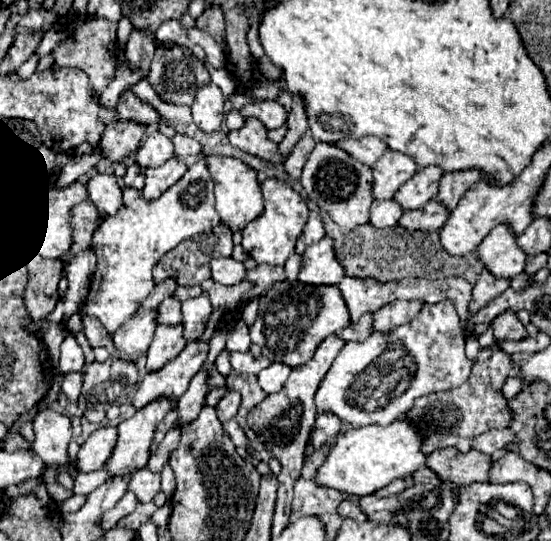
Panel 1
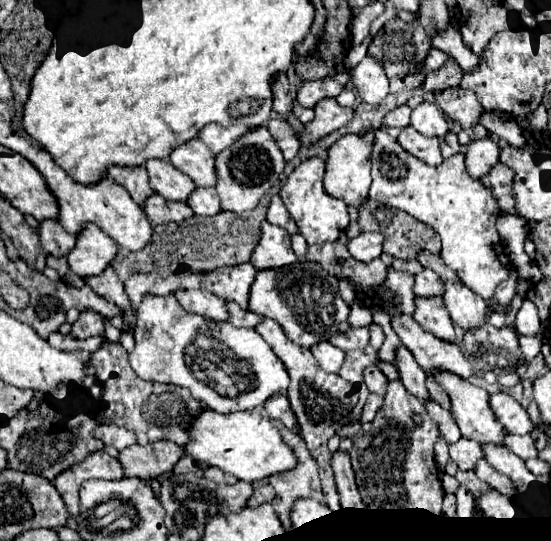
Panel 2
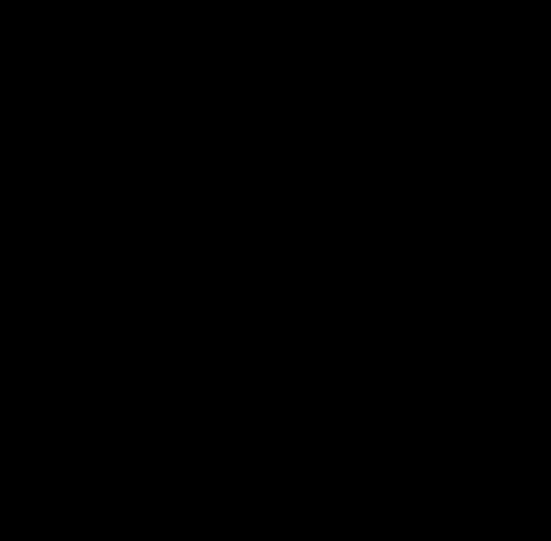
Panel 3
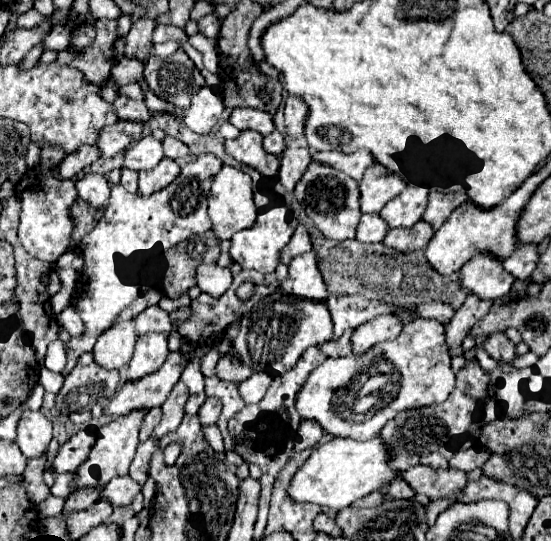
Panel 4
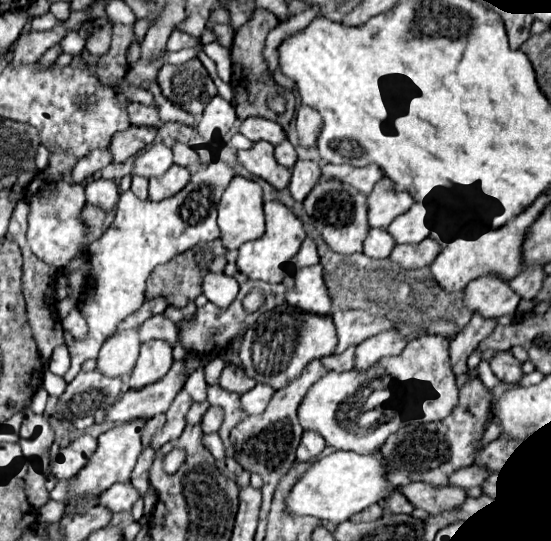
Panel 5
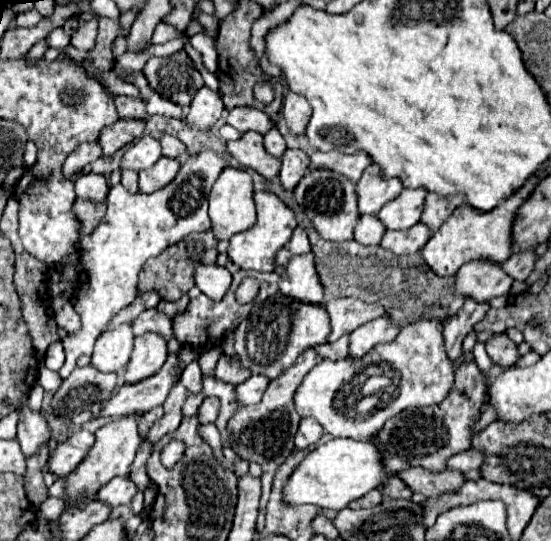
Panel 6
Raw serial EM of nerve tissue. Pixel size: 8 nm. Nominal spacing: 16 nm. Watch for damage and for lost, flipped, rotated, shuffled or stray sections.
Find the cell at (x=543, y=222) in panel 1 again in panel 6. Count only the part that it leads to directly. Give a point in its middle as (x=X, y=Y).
(x=518, y=267)

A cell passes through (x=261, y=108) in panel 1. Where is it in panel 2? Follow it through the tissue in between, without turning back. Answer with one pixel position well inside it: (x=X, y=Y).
(x=309, y=94)

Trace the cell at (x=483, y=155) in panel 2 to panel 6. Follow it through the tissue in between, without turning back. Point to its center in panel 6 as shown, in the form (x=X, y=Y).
(x=89, y=186)

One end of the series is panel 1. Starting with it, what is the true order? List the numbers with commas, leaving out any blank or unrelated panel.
1, 2, 4, 5, 6

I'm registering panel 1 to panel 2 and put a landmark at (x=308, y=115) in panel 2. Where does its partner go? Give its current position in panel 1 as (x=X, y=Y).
(x=273, y=136)

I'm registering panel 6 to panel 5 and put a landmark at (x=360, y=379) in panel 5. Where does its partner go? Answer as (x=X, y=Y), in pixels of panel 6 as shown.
(x=356, y=366)

